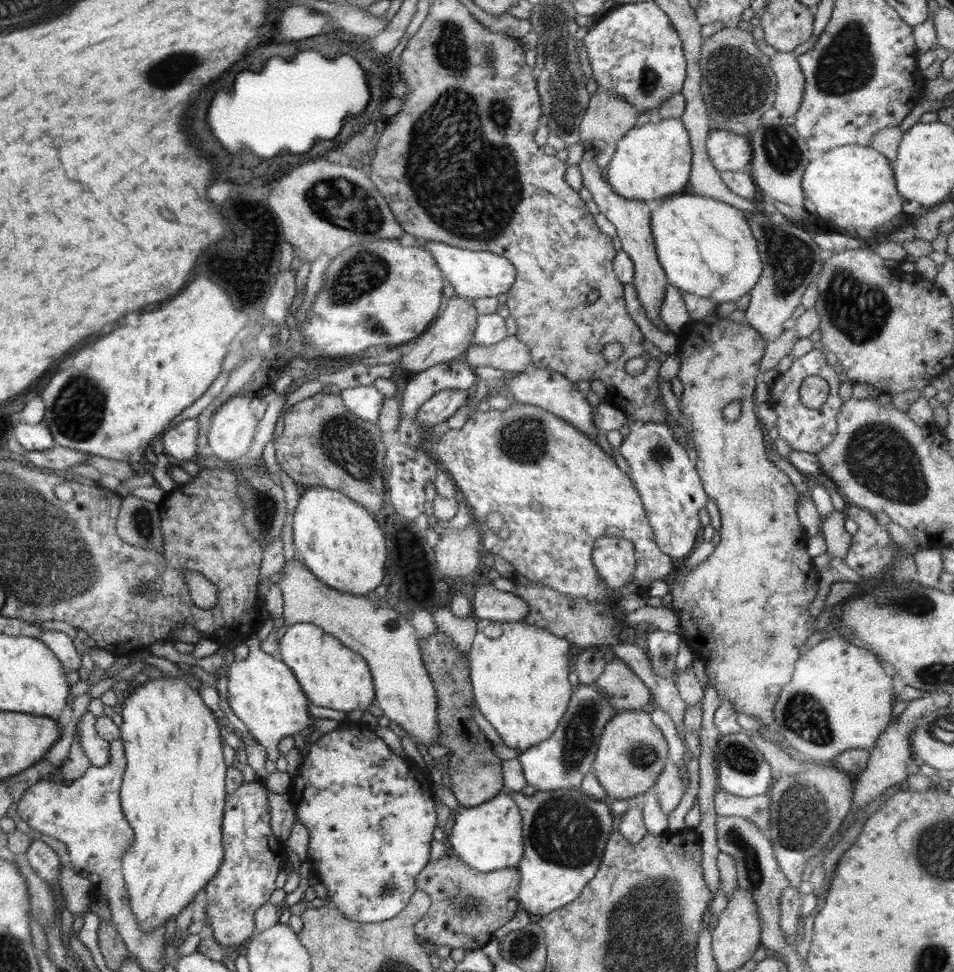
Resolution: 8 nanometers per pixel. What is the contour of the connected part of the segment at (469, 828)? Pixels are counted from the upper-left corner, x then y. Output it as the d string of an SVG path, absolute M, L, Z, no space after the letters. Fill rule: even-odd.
M497 794L479 805L458 805L454 826L446 837L449 851L480 872L492 872L518 866L524 852L523 822L518 805L510 795Z

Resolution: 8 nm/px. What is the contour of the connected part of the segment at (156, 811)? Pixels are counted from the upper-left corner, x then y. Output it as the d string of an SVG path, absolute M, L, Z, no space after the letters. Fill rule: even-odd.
M164 677L161 680L150 680L146 684L134 686L126 694L126 700L121 705L122 717L119 719L119 731L120 739L124 742L123 747L127 763L121 785L120 800L124 816L135 834L133 846L129 850L125 850L125 855L122 857L122 870L127 884L127 891L129 892L129 907L132 914L134 914L134 918L136 918L143 931L153 931L157 926L166 926L166 923L172 917L176 918L185 909L184 907L193 901L196 893L210 882L210 879L218 872L222 864L224 851L221 841L221 826L227 795L225 789L227 767L222 756L224 732L220 730L219 722L216 721L213 712L205 706L200 693L185 684L180 678L166 679Z

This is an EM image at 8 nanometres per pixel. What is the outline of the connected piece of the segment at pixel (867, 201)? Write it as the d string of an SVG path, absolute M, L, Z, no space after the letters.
M846 145L837 146L834 149L824 152L820 158L814 158L804 175L802 176L802 189L804 196L812 200L818 208L818 214L830 222L834 222L838 228L890 228L895 218L902 214L902 205L905 200L898 194L896 190L896 182L894 180L893 164L880 153L879 150L868 146Z

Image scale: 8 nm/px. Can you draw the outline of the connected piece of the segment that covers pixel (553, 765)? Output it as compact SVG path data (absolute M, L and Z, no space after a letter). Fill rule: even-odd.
M578 684L573 687L568 709L550 738L531 746L518 756L527 785L536 790L579 788L584 776L593 771L595 756L606 723L616 715L616 709L594 685Z

